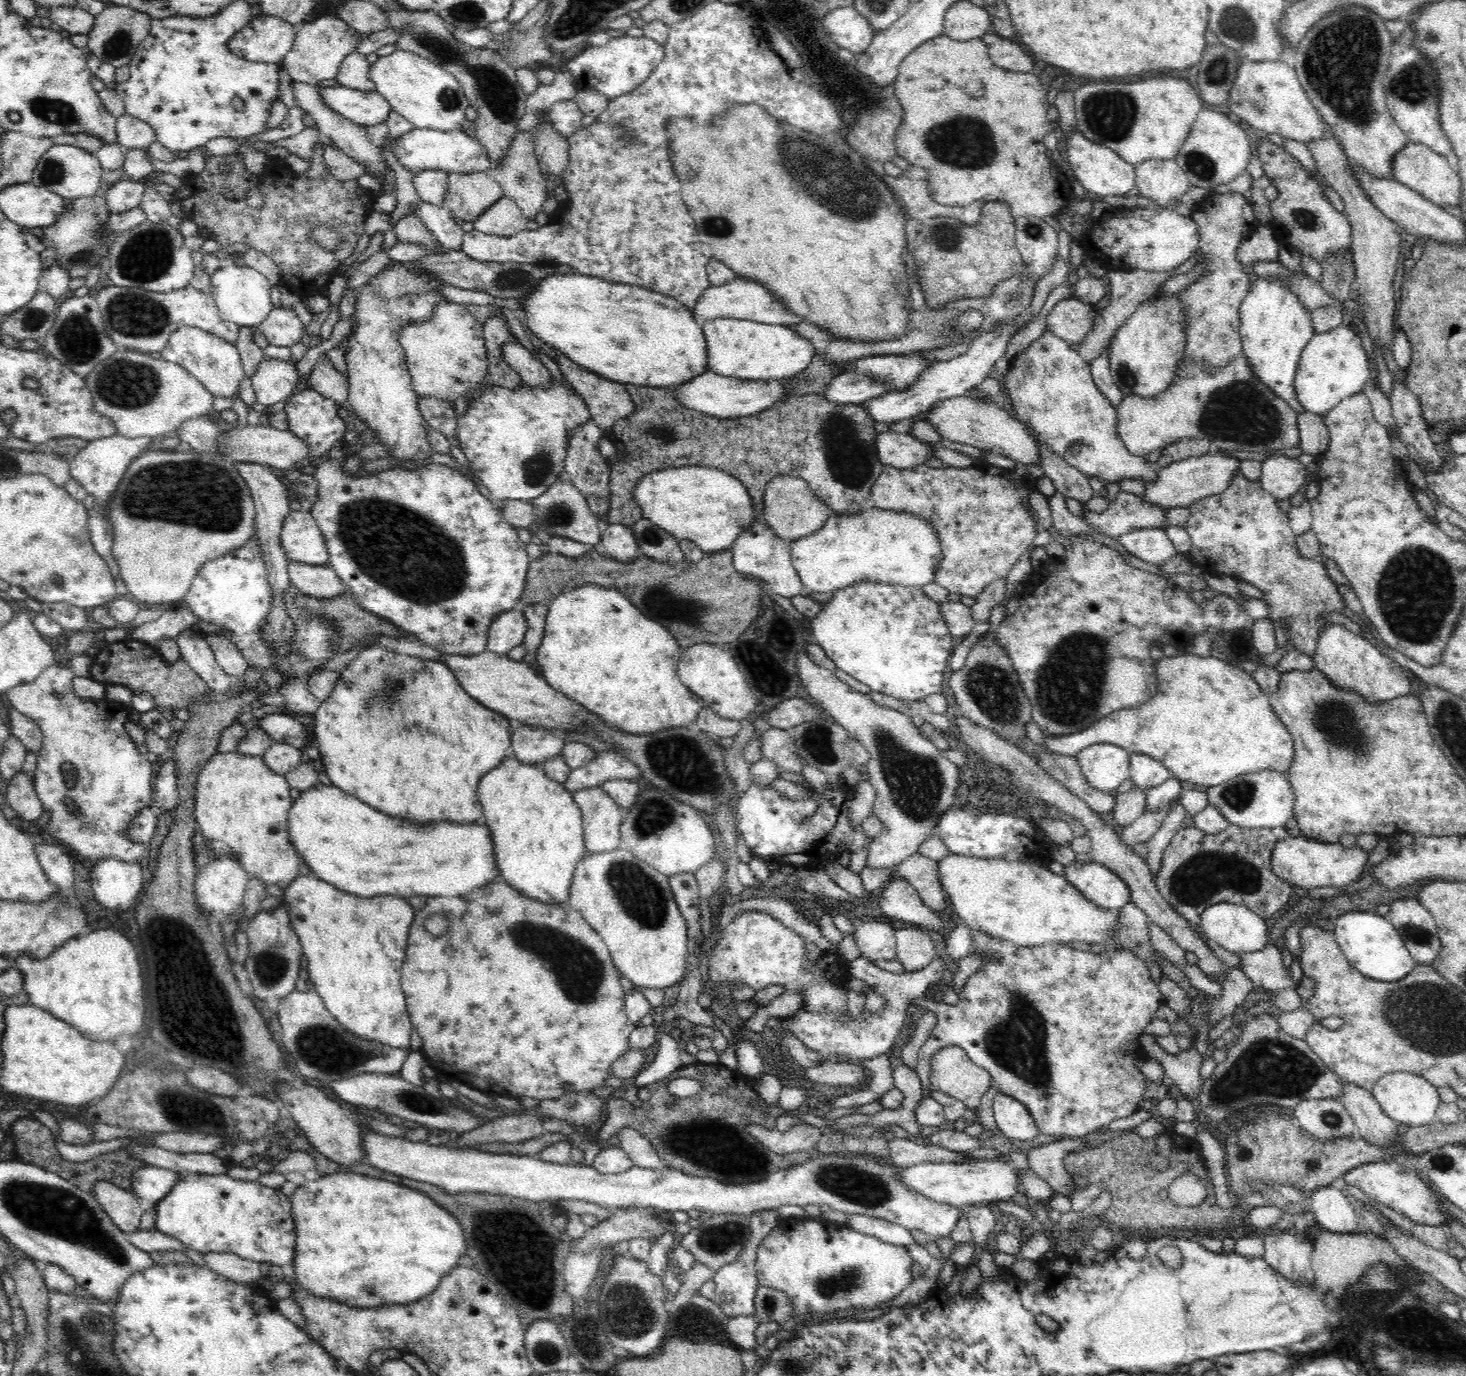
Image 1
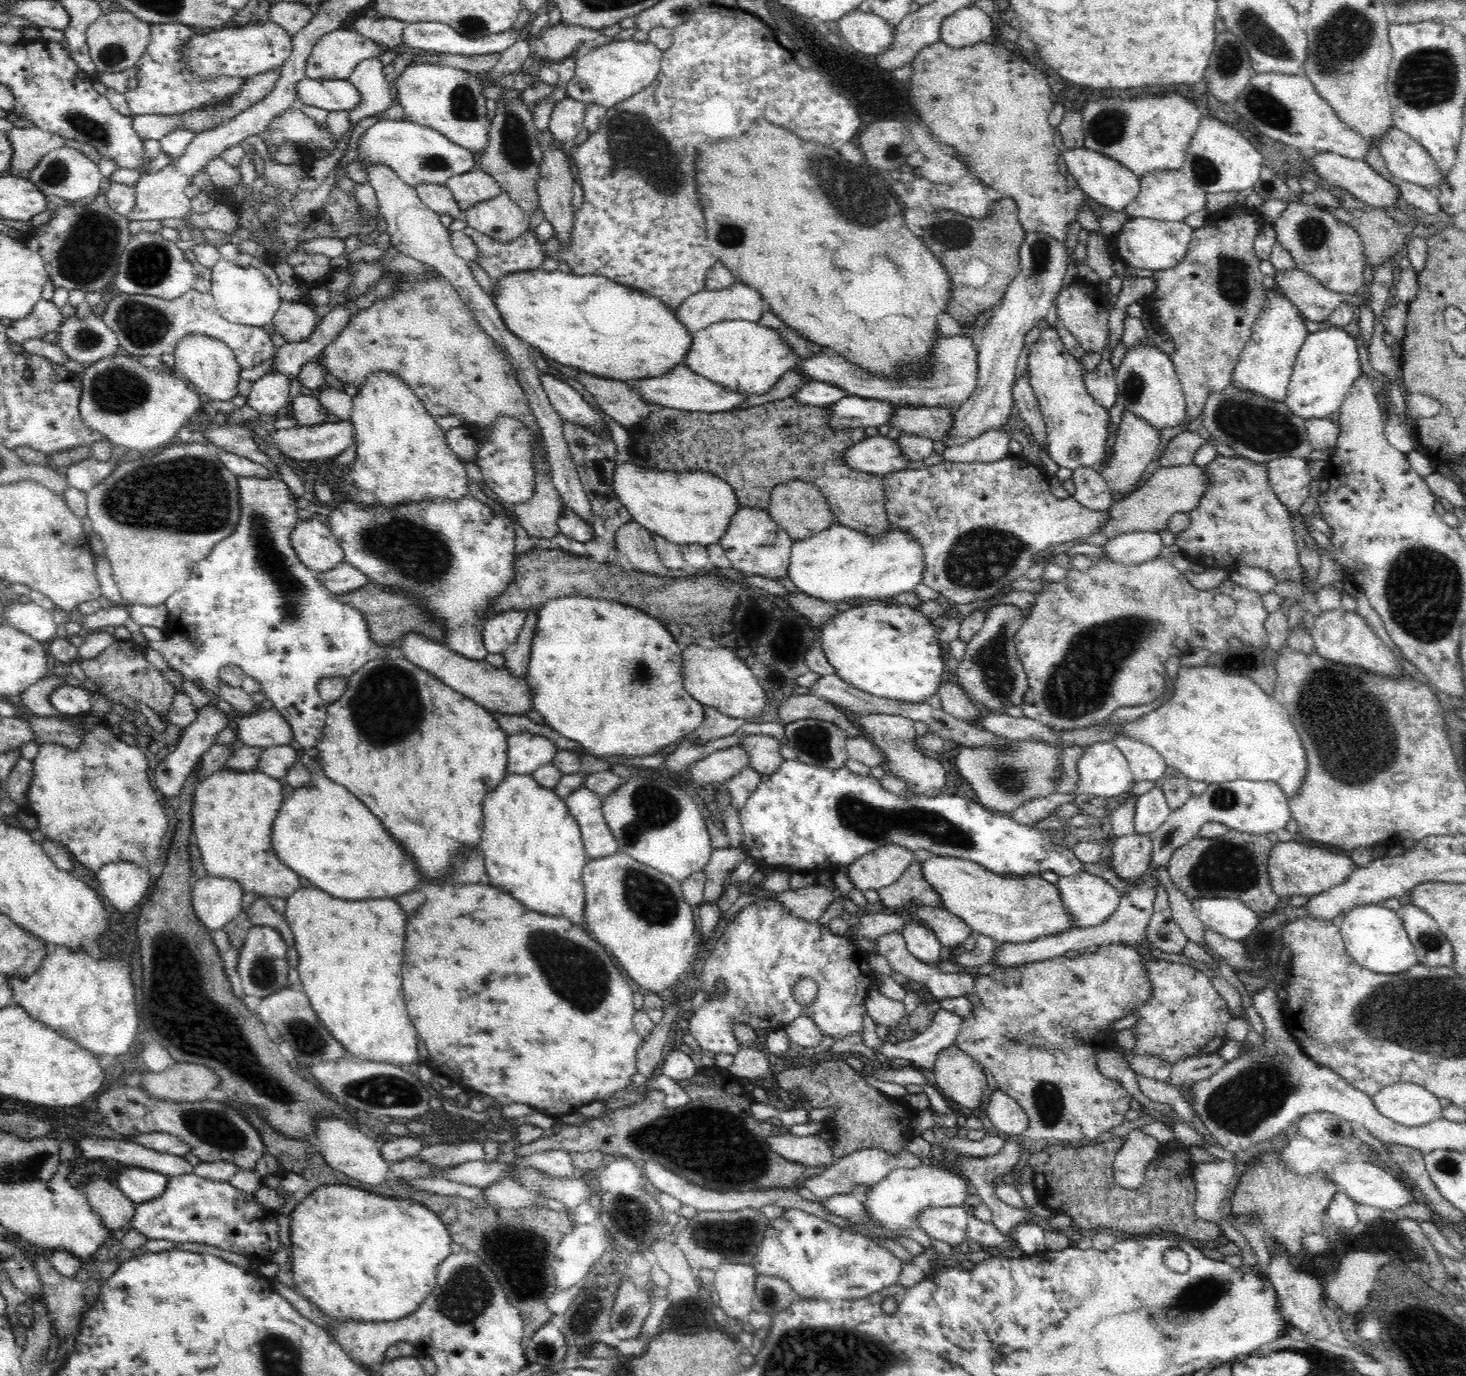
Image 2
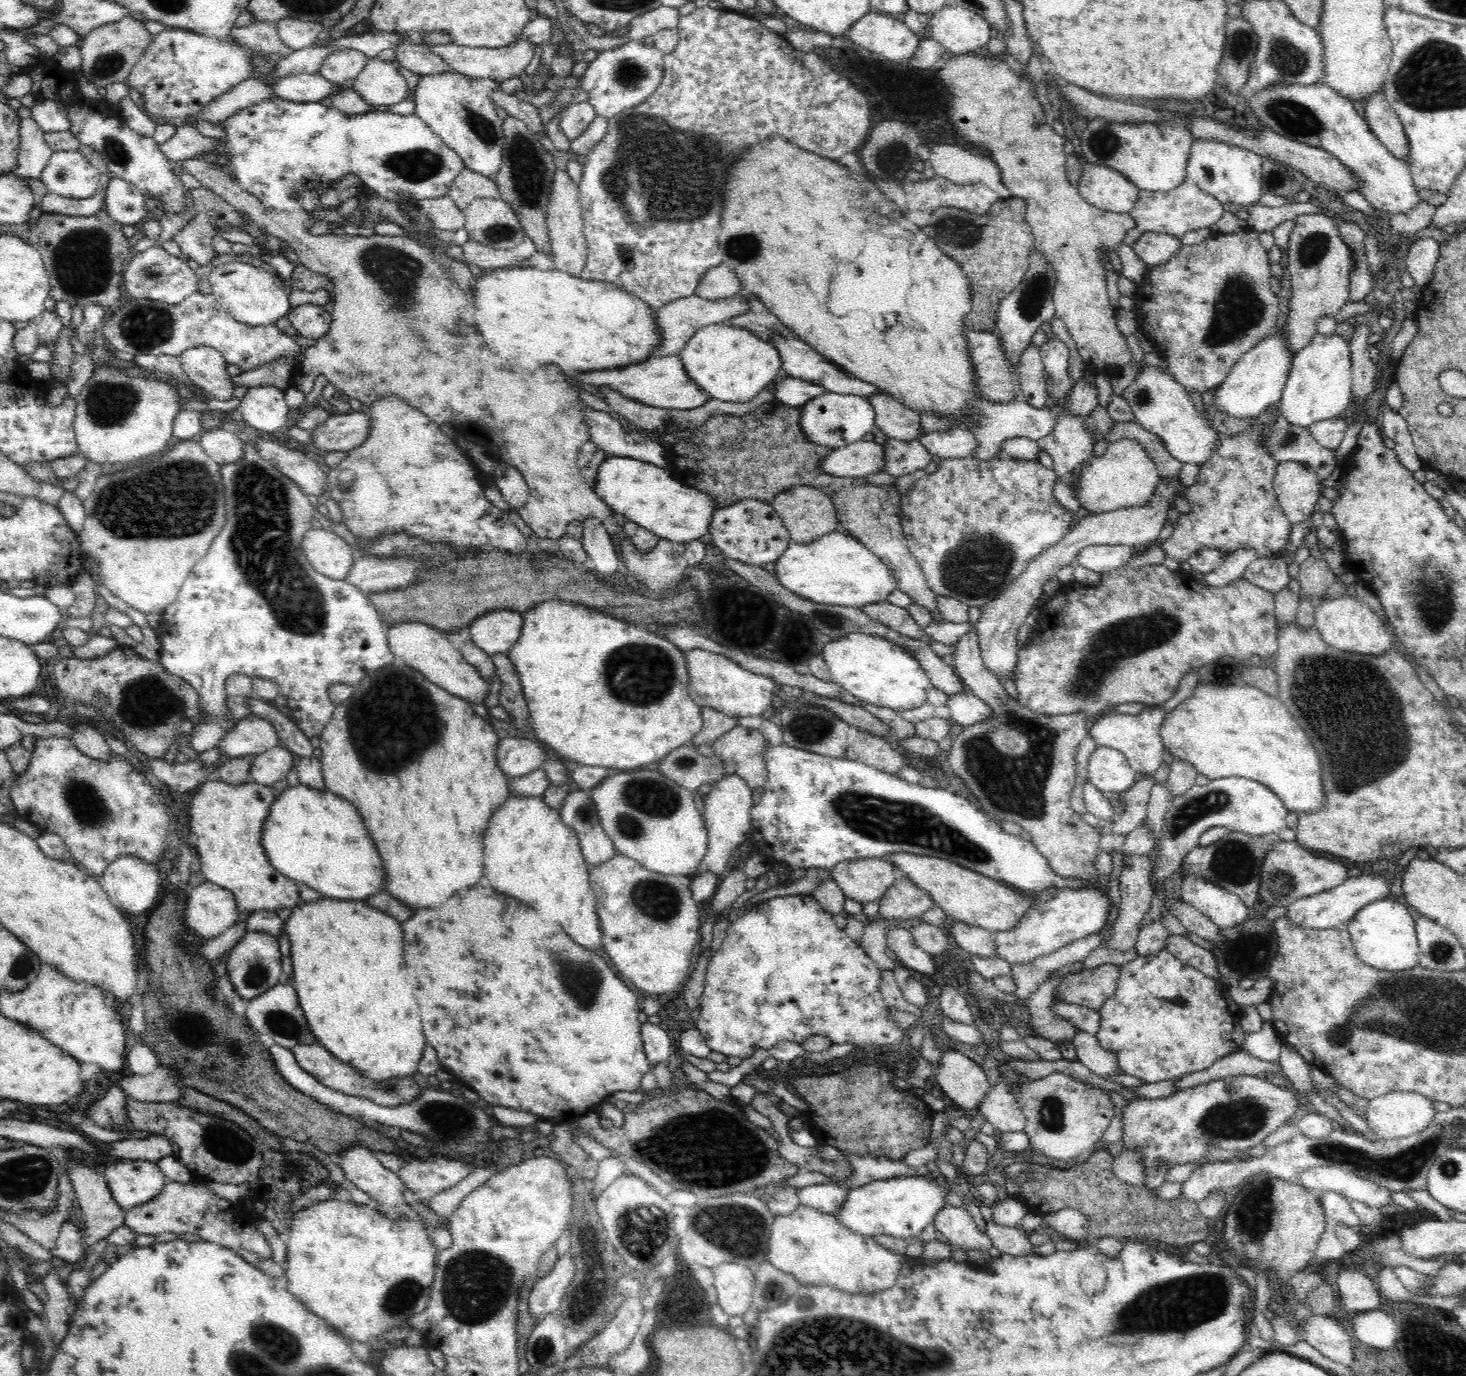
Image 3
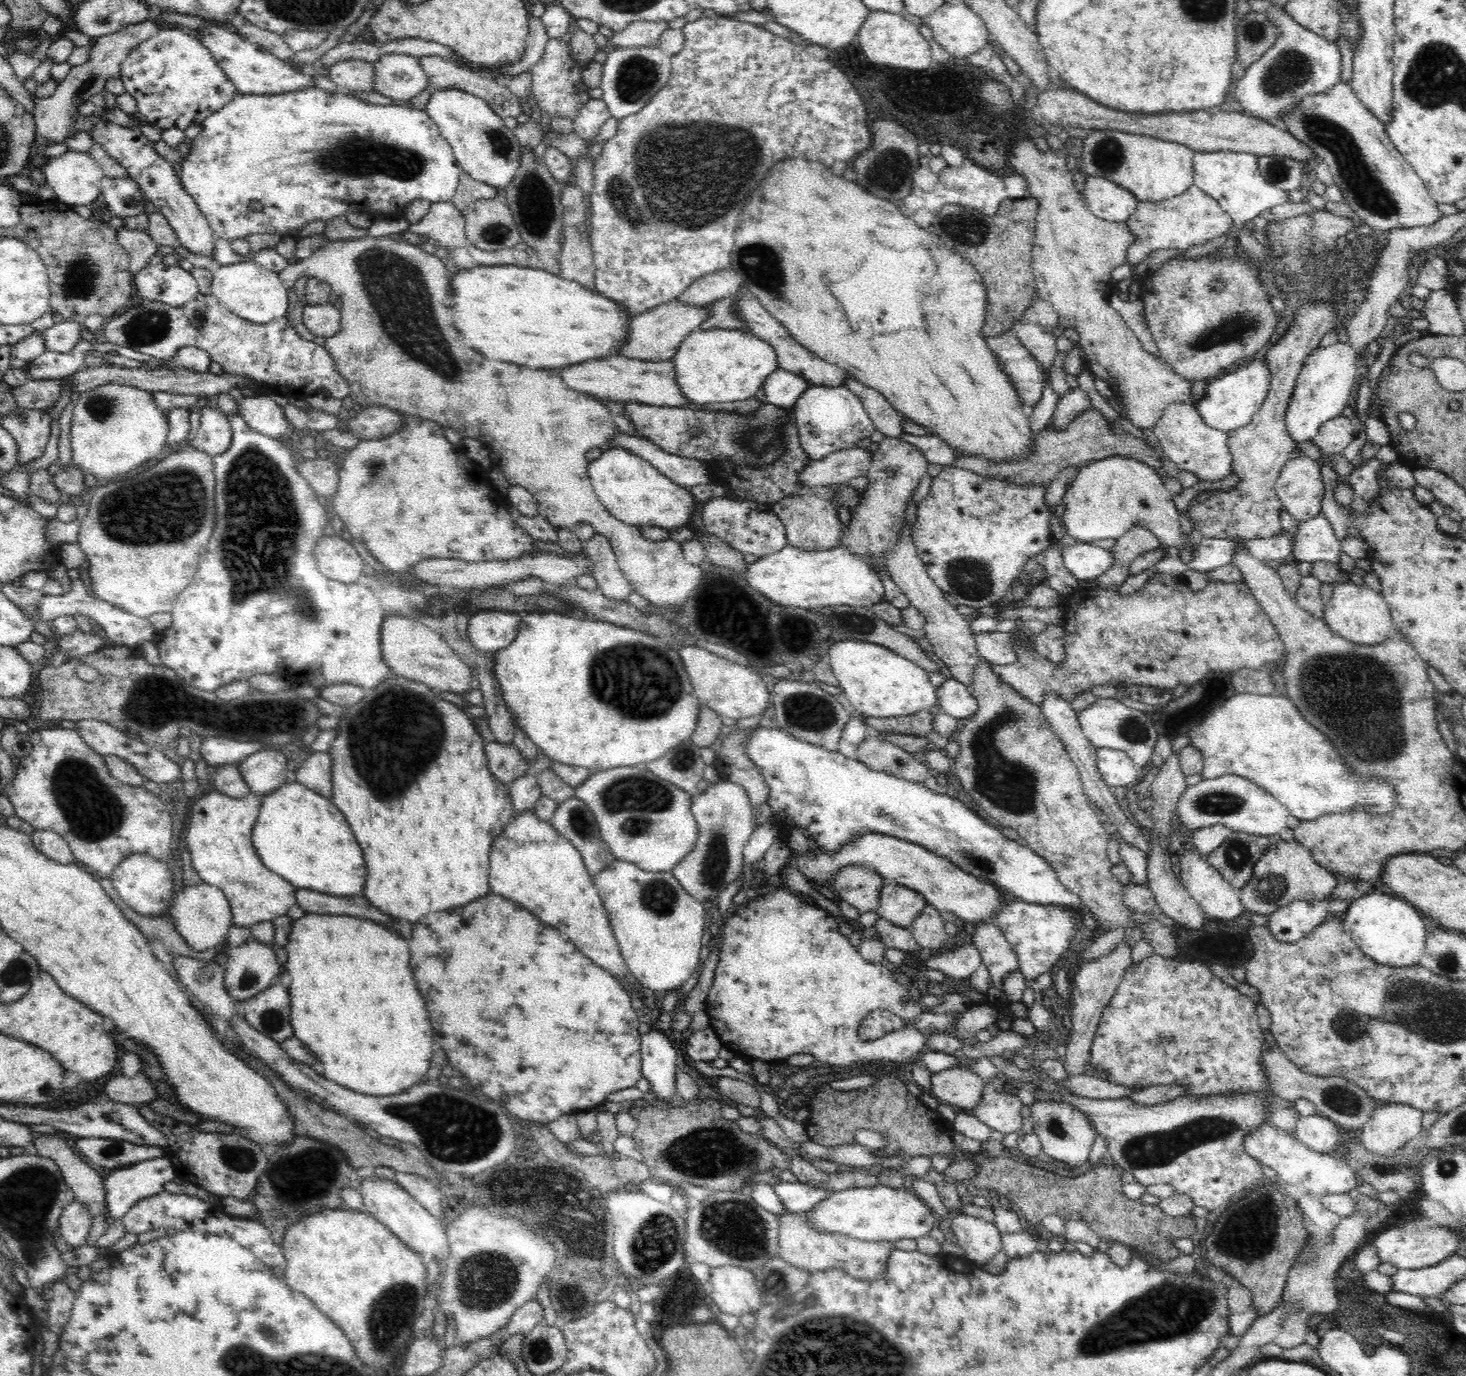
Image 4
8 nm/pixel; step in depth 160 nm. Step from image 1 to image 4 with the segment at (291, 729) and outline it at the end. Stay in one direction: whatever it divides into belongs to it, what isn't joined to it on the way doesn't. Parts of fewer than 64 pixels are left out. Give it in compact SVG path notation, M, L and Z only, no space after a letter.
M205 737L201 742L201 758L211 765L230 765L239 763L253 752L269 748L261 742L238 742L226 737Z

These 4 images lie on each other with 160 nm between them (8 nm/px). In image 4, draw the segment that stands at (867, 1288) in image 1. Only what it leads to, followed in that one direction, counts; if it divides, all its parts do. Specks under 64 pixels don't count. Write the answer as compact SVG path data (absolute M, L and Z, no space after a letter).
M803 1212L784 1213L779 1219L779 1225L780 1250L778 1250L778 1256L811 1273L840 1267L844 1273L848 1273L856 1279L874 1280L884 1274L890 1253L895 1249L894 1242L866 1241L843 1234L814 1230L803 1218Z

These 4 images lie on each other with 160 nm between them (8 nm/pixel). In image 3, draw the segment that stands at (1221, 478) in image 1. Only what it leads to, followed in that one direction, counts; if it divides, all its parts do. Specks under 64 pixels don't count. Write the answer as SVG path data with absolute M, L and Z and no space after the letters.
M1161 478L1153 500L1146 506L1136 506L1112 510L1102 514L1094 514L1079 520L1076 525L1064 535L1054 546L1044 550L1038 558L1028 564L1028 567L1011 585L1006 587L998 598L984 604L980 608L981 616L976 624L977 635L980 641L980 655L984 667L988 667L998 679L1015 677L1015 668L1018 660L1018 629L1025 623L1025 618L1036 606L1042 596L1042 586L1052 580L1060 568L1074 564L1080 550L1094 545L1142 546L1160 536L1161 530L1168 520L1168 510L1174 507L1176 496L1185 496L1187 488L1180 484L1178 478Z

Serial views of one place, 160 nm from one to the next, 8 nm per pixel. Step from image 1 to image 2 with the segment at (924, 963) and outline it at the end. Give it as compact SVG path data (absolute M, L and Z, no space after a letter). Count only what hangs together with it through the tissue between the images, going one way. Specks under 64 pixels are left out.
M912 923L902 933L908 950L925 964L934 964L940 960L943 947L936 934L921 924Z

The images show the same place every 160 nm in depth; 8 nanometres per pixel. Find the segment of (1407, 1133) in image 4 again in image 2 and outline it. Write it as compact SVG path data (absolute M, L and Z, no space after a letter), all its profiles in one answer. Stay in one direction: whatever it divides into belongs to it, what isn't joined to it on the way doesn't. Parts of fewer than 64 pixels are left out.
M1396 1082L1371 1097L1381 1115L1398 1124L1415 1127L1443 1117L1438 1097L1413 1082Z

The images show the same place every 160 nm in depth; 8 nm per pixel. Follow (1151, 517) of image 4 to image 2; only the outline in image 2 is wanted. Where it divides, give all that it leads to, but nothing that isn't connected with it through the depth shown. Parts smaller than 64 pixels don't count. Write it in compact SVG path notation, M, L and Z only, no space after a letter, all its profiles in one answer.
M1124 410L1124 416L1117 431L1112 457L1107 467L1104 467L1100 474L1110 491L1114 492L1114 494L1124 493L1128 496L1135 492L1142 476L1144 476L1144 472L1146 472L1146 468L1150 466L1151 461L1156 456L1157 446L1160 444L1161 432L1158 429L1154 429L1144 419L1136 417L1129 410Z

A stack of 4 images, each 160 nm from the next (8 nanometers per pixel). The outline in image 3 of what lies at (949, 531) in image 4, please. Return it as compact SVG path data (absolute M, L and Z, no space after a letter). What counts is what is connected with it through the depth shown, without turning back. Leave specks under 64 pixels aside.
M974 456L942 459L936 472L930 475L926 474L920 478L911 489L900 497L900 523L902 523L902 530L904 535L906 535L910 553L916 558L920 567L922 567L922 571L924 571L928 587L937 595L955 598L962 604L967 604L970 607L976 606L981 608L984 604L992 602L992 599L998 598L998 595L1004 592L1006 587L1011 585L1012 581L1016 580L1027 569L1030 562L1044 553L1044 550L1048 550L1061 538L1064 538L1064 535L1072 528L1073 518L1077 512L1066 510L1053 494L1054 486L1059 480L1054 469L1044 467L1038 460L1022 461L1002 457L996 460L980 461Z

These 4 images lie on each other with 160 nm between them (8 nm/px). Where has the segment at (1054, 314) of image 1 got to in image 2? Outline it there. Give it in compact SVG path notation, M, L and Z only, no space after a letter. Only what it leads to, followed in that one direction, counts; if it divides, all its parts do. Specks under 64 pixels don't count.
M1076 276L1073 283L1066 284L1058 293L1056 306L1059 322L1078 340L1085 352L1094 352L1101 356L1108 346L1110 336L1108 327L1110 304L1104 300L1099 287Z

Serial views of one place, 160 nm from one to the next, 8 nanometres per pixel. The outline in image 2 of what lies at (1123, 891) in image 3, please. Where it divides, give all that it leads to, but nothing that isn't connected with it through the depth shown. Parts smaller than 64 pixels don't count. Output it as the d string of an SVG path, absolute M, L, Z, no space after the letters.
M1132 832L1128 836L1117 837L1113 843L1113 870L1127 884L1134 884L1138 876L1142 876L1148 870L1153 849L1151 834L1136 834Z

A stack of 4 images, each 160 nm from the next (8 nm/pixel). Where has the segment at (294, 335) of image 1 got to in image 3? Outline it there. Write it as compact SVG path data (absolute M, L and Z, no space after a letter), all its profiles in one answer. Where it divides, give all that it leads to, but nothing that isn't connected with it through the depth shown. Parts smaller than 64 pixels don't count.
M302 304L291 308L288 319L300 336L317 340L330 330L332 311L330 307Z

